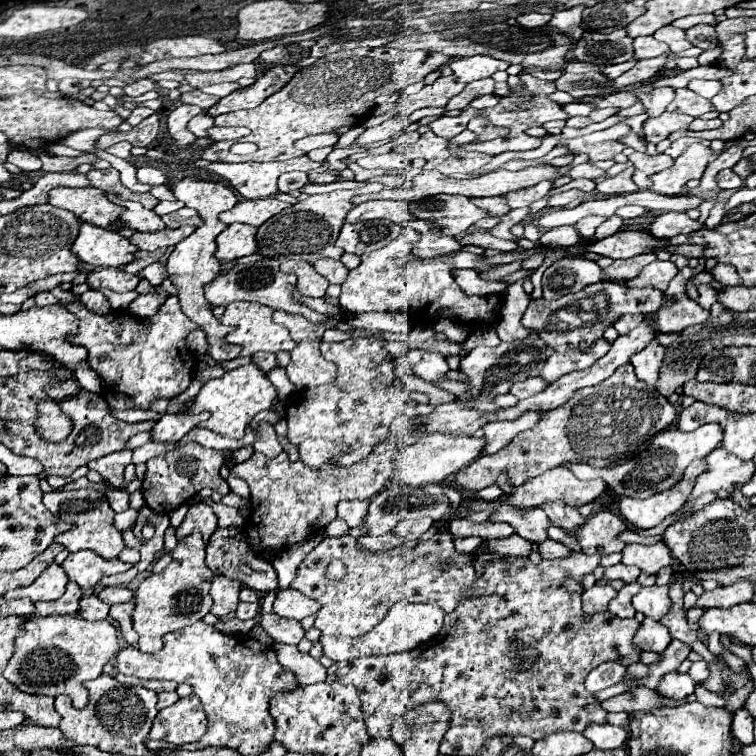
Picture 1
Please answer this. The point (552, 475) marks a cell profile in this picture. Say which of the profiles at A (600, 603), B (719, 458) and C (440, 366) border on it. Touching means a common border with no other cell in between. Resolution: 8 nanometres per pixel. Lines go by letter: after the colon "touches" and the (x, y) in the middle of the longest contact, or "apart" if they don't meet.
A: apart
B: apart
C: apart

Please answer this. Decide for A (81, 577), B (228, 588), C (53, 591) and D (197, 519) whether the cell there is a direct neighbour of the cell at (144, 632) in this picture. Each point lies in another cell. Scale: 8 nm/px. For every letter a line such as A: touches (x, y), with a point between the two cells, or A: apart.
A: apart
B: touches (210, 594)
C: apart
D: touches (194, 532)

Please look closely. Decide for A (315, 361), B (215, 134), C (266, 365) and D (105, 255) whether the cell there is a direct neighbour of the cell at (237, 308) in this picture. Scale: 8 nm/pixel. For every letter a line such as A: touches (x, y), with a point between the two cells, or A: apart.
A: touches (285, 328)
B: apart
C: touches (264, 351)
D: apart

